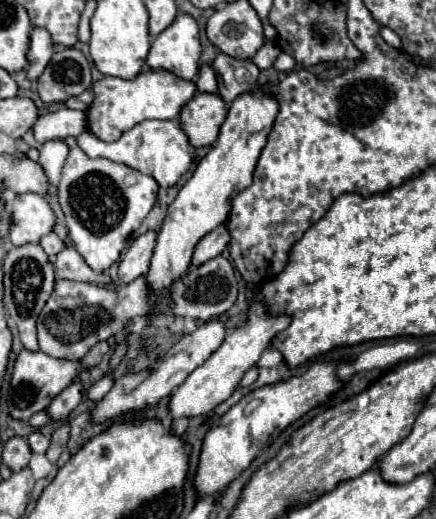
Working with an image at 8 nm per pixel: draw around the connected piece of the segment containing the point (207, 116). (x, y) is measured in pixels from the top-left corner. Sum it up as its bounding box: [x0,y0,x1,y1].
[180,93,228,145]

